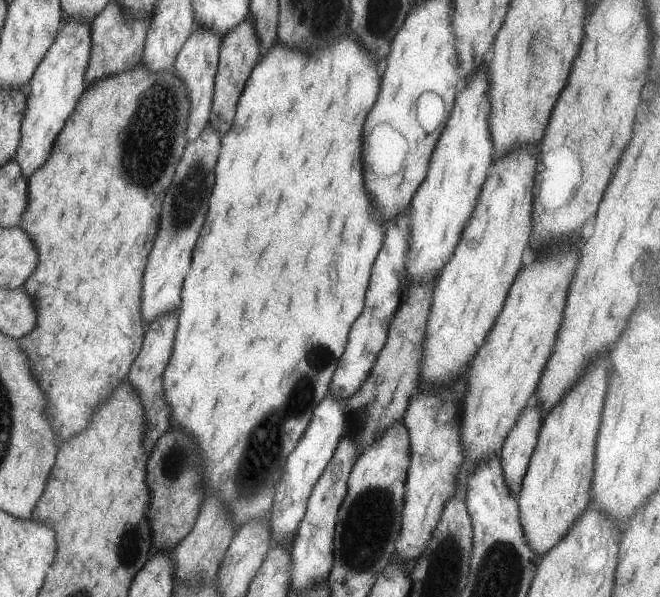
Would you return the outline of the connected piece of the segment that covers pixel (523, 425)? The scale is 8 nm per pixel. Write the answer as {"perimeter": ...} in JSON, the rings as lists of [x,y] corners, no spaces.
{"perimeter":[[[530,401],[519,413],[513,428],[503,439],[500,452],[502,475],[510,495],[520,491],[533,447],[536,445],[538,430],[543,419],[540,403]]]}

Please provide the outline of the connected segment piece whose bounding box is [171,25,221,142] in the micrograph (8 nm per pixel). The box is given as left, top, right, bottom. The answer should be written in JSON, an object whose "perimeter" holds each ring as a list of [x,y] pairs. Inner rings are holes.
{"perimeter":[[[197,25],[181,45],[172,64],[172,73],[181,79],[185,85],[187,100],[189,101],[189,114],[184,132],[187,142],[195,140],[208,125],[220,44],[221,37],[214,35],[211,31],[205,31]]]}

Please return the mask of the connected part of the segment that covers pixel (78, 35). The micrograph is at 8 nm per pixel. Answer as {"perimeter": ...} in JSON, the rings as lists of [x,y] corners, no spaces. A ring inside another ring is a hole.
{"perimeter":[[[65,21],[45,56],[33,71],[26,90],[26,105],[20,124],[20,141],[12,158],[26,179],[47,160],[57,134],[61,132],[81,93],[86,89],[84,72],[89,60],[89,49],[89,23]]]}

